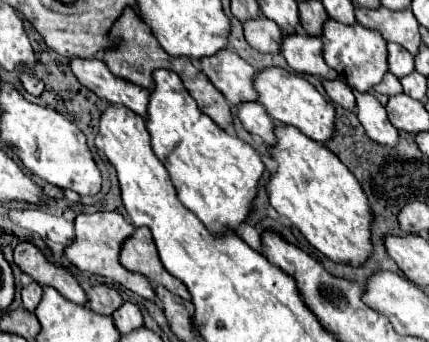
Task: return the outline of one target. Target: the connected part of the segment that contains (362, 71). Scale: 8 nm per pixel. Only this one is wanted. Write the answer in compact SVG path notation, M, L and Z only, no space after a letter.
M327 20L323 26L323 58L325 62L337 70L339 80L357 88L359 92L367 92L377 86L387 72L387 42L381 38L377 30L365 28L361 24L341 24L335 20Z

